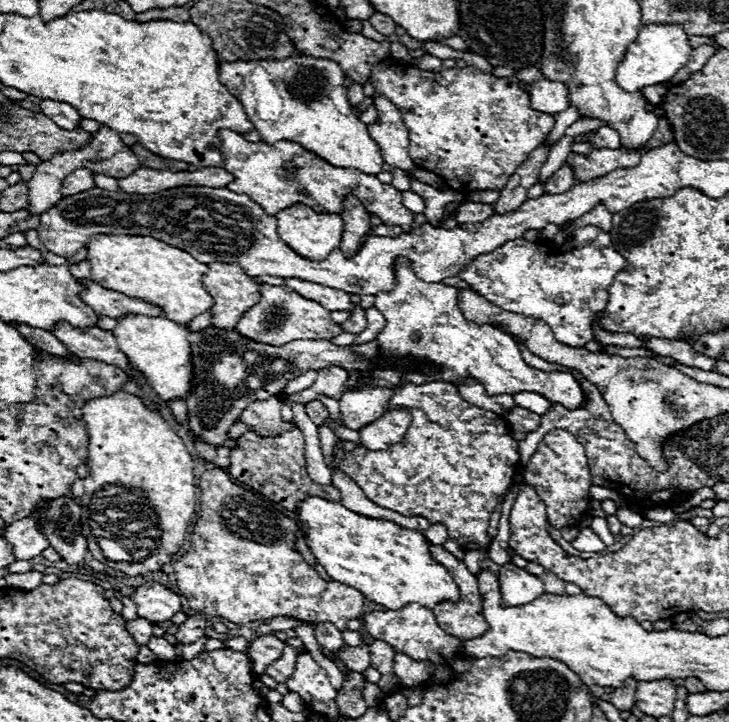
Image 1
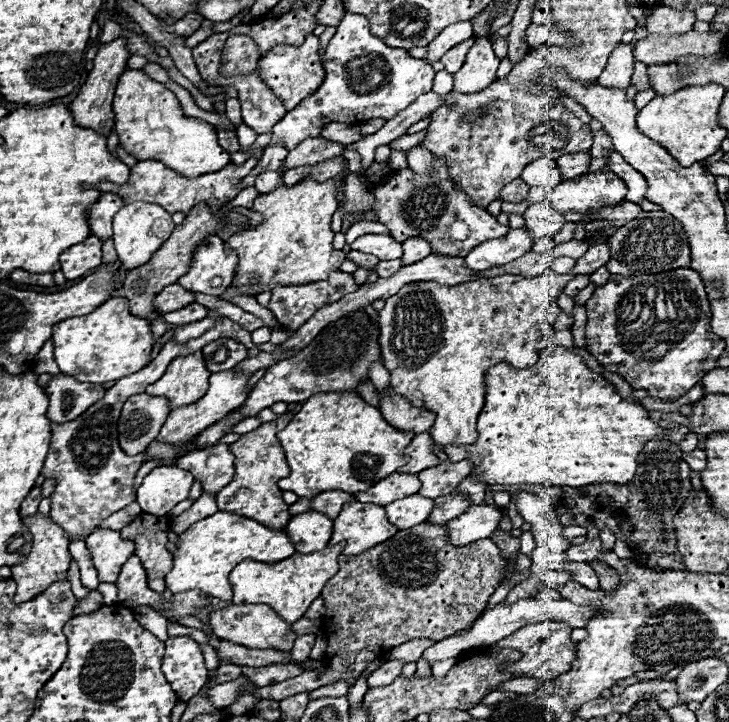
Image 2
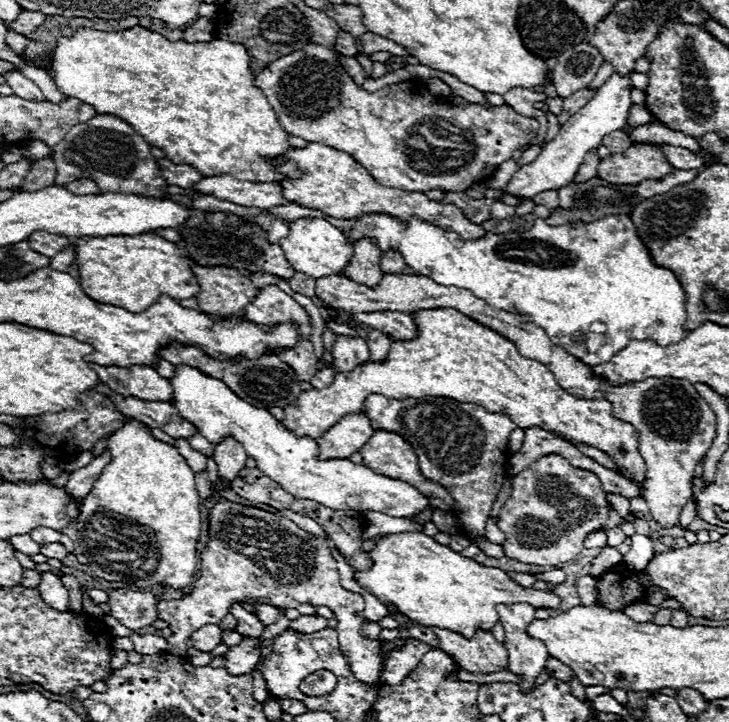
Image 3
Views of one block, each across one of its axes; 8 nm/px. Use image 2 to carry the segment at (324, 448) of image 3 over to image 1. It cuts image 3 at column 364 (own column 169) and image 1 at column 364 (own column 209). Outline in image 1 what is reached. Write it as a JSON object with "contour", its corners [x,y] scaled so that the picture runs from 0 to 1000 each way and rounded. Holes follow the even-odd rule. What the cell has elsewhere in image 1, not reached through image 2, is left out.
{"contour":[[[497,537],[469,546],[466,573],[469,584],[480,596],[494,596],[513,582],[519,582],[529,568],[538,551],[538,540],[527,537]]]}

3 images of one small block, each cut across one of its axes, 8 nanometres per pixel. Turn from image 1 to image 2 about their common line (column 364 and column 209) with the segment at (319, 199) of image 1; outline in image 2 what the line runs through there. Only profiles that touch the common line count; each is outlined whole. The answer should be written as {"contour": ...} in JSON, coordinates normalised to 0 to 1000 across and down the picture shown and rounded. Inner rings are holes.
{"contour":[[[358,216],[343,219],[329,230],[313,227],[299,238],[288,238],[288,241],[280,241],[280,244],[272,244],[263,249],[244,244],[239,235],[228,233],[225,227],[219,227],[214,222],[198,222],[198,224],[189,224],[184,233],[178,233],[178,247],[173,255],[134,252],[132,258],[118,258],[118,260],[129,260],[137,266],[159,266],[173,283],[198,277],[198,280],[219,283],[233,296],[241,296],[241,294],[258,296],[269,283],[277,283],[277,280],[283,280],[288,288],[305,288],[310,280],[316,280],[332,263],[332,247],[343,241],[343,235],[353,229],[357,219]]]}

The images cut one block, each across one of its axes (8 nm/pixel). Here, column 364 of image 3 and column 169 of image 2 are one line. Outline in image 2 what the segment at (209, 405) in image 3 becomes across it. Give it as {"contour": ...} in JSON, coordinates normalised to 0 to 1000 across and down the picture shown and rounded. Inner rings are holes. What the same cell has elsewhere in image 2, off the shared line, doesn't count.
{"contour":[[[217,645],[211,648],[189,676],[189,698],[195,709],[225,715],[244,695],[258,690],[266,662],[244,645]]]}

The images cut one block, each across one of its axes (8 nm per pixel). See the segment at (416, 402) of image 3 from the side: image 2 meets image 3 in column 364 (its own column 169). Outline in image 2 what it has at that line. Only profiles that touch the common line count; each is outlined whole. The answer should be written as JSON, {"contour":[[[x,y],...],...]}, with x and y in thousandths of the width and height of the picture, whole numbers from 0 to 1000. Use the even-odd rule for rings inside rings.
{"contour":[[[187,546],[176,551],[162,582],[162,609],[173,629],[195,629],[217,604],[225,582],[230,579],[230,554],[222,548]]]}

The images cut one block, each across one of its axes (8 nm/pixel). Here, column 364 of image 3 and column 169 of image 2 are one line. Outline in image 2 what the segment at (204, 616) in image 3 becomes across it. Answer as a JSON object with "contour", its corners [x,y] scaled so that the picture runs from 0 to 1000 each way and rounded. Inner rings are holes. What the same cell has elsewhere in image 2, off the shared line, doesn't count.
{"contour":[[[261,881],[228,886],[222,929],[244,967],[252,972],[266,967],[285,945],[285,928],[280,922],[277,903]]]}

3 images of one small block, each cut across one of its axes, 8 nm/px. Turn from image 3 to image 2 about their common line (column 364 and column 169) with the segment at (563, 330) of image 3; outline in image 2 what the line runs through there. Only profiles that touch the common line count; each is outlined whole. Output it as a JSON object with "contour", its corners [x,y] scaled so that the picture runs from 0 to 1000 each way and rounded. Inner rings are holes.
{"contour":[[[181,280],[173,283],[170,288],[165,288],[156,299],[156,341],[162,349],[165,363],[170,366],[173,374],[184,374],[195,366],[200,366],[209,352],[233,330],[236,319],[239,319],[239,307],[236,299],[217,283],[209,280]]]}

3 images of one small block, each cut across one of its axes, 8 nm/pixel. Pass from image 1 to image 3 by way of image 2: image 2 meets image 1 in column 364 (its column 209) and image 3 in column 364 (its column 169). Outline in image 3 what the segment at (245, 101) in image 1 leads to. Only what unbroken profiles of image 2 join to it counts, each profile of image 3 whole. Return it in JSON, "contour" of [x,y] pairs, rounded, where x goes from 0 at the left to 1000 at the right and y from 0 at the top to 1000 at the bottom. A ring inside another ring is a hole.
{"contour":[[[431,58],[420,61],[414,72],[387,78],[387,83],[376,83],[376,89],[354,100],[351,119],[365,130],[384,175],[398,188],[464,205],[486,216],[486,222],[491,222],[491,227],[497,227],[521,255],[557,260],[562,266],[636,266],[647,255],[669,249],[691,222],[702,219],[705,208],[727,199],[738,186],[738,166],[719,163],[700,147],[664,150],[658,144],[626,147],[612,139],[604,141],[598,133],[593,136],[584,119],[573,111],[535,116],[508,130],[483,114],[455,69]]]}

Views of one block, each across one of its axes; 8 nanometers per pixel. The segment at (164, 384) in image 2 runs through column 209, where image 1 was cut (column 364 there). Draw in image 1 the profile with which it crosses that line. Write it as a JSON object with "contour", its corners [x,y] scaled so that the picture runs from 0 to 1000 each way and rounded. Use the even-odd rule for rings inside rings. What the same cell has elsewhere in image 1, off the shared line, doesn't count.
{"contour":[[[546,357],[543,363],[543,396],[538,404],[519,404],[513,424],[524,432],[529,452],[516,465],[521,474],[521,501],[519,510],[508,515],[480,515],[480,526],[475,540],[494,532],[494,524],[508,524],[510,535],[540,540],[549,532],[568,529],[584,532],[595,526],[628,532],[647,521],[656,526],[672,548],[683,546],[711,546],[711,543],[735,543],[743,546],[757,560],[771,560],[774,565],[796,565],[804,560],[804,548],[798,548],[798,537],[790,524],[779,515],[746,515],[730,510],[719,501],[708,471],[691,463],[683,454],[669,449],[656,452],[642,446],[628,429],[628,399],[609,396],[604,391],[582,391],[576,388],[562,363]],[[571,504],[587,504],[601,510],[598,518],[579,518],[571,512]]]}

